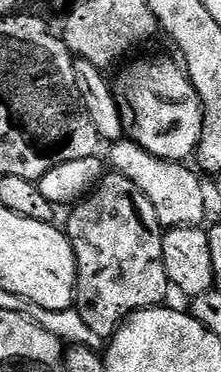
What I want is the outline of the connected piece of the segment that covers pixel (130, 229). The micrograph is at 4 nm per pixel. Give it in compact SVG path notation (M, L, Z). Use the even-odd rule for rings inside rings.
M107 172L94 186L92 192L83 197L69 210L70 218L64 224L64 232L72 243L78 268L78 286L74 292L74 304L80 319L88 323L89 329L96 331L103 339L109 339L118 331L119 325L132 313L141 309L161 306L166 292L172 286L164 267L164 227L156 215L156 207L132 179L123 173Z

